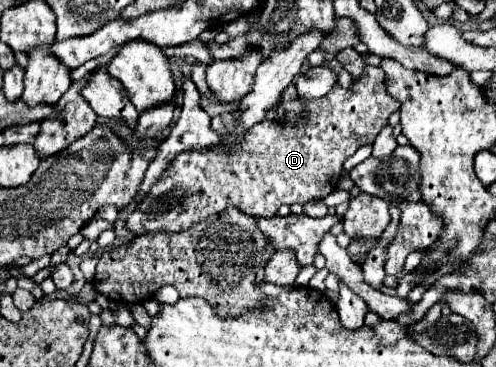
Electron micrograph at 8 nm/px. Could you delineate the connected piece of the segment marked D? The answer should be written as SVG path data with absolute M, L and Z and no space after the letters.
M365 67L365 73L353 81L351 89L333 87L329 95L313 101L303 101L307 105L305 115L301 115L301 123L287 127L273 121L257 123L257 127L251 127L245 133L245 139L241 145L237 145L237 151L223 155L215 149L203 147L197 151L183 151L173 161L171 167L165 169L163 177L151 187L151 191L145 195L141 203L125 217L125 227L133 235L143 233L157 233L157 231L183 231L189 229L193 223L225 211L229 205L239 207L243 213L253 217L273 217L275 211L285 205L305 205L313 199L325 199L329 193L335 191L341 169L347 157L351 157L361 145L371 145L373 139L379 135L379 131L387 125L389 115L395 113L401 103L393 99L387 93L385 87L385 73L381 67Z

